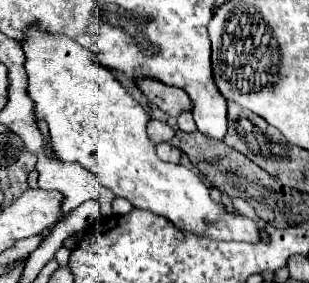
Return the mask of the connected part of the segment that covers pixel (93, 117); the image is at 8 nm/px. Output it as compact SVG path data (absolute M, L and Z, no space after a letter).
M32 25L26 31L26 37L22 39L20 45L26 57L24 67L28 77L28 95L34 101L36 121L48 123L54 155L60 161L80 163L84 169L92 171L96 179L104 187L108 187L116 197L128 199L136 209L146 209L156 215L164 215L184 231L202 233L208 239L226 239L226 241L254 243L258 239L260 233L258 233L256 221L248 217L230 215L222 203L214 203L208 195L208 187L192 169L186 169L174 163L164 163L158 159L154 145L146 135L146 123L148 123L146 109L130 97L130 93L120 85L120 81L106 67L94 61L94 55L88 49L76 45L66 35L52 35L52 33L40 31L36 25Z

